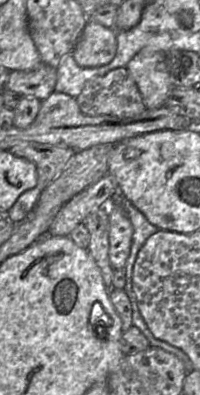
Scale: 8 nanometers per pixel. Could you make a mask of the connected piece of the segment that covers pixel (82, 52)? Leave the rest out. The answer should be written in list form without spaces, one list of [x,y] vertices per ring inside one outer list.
[[[88,19],[72,54],[79,66],[96,68],[109,64],[116,52],[116,30]]]

